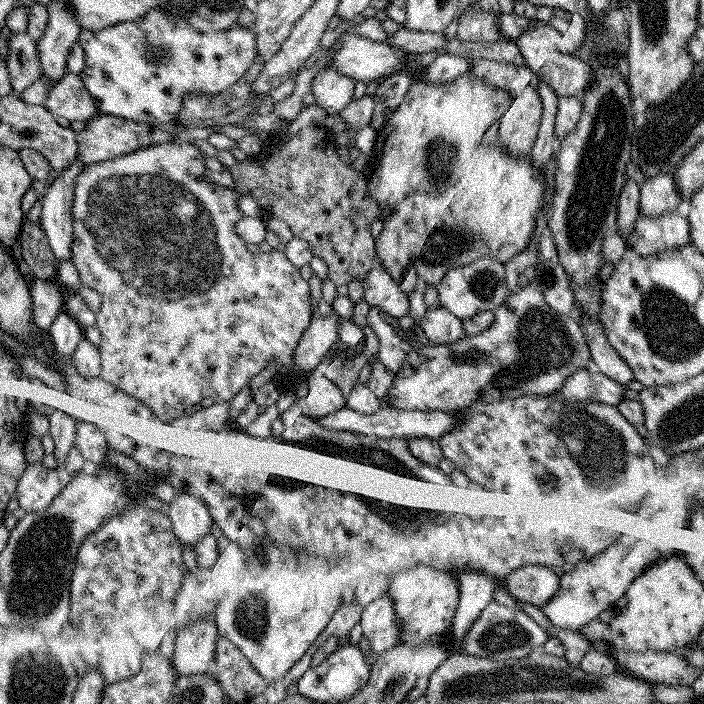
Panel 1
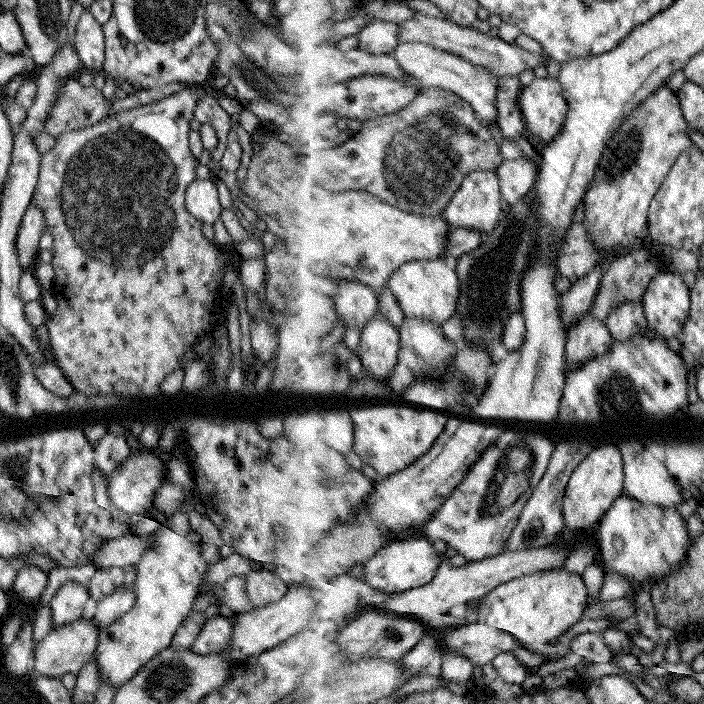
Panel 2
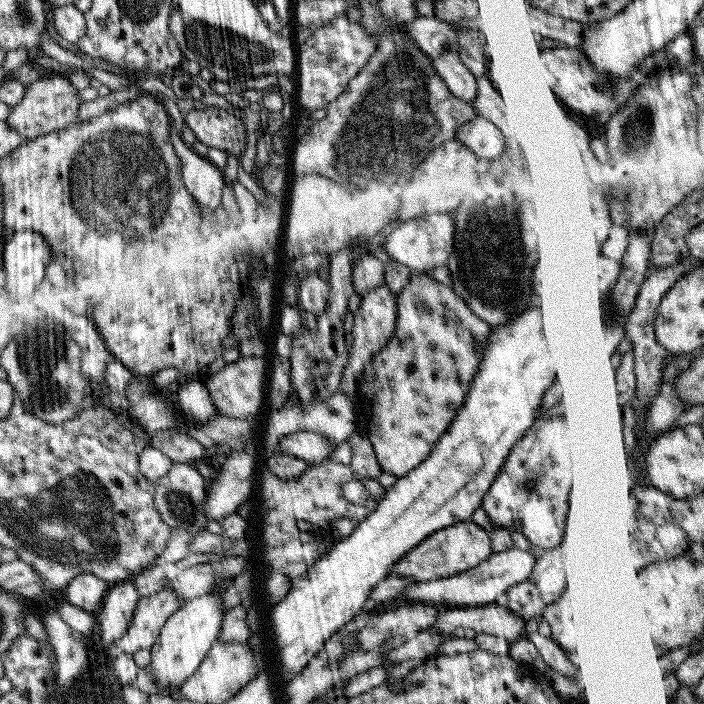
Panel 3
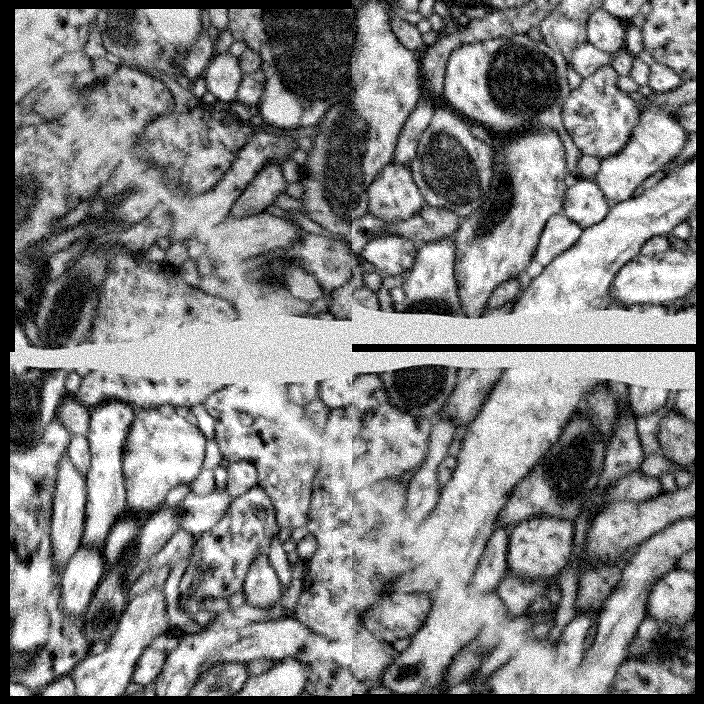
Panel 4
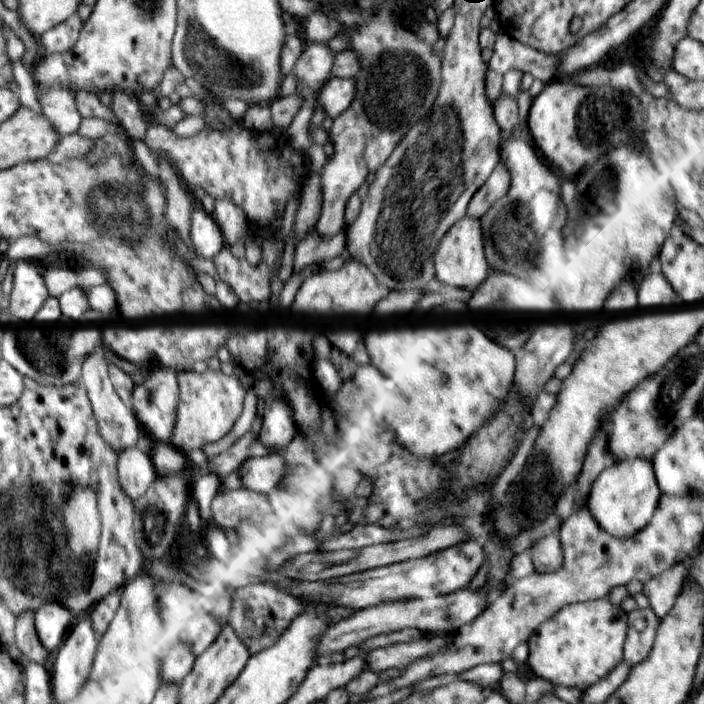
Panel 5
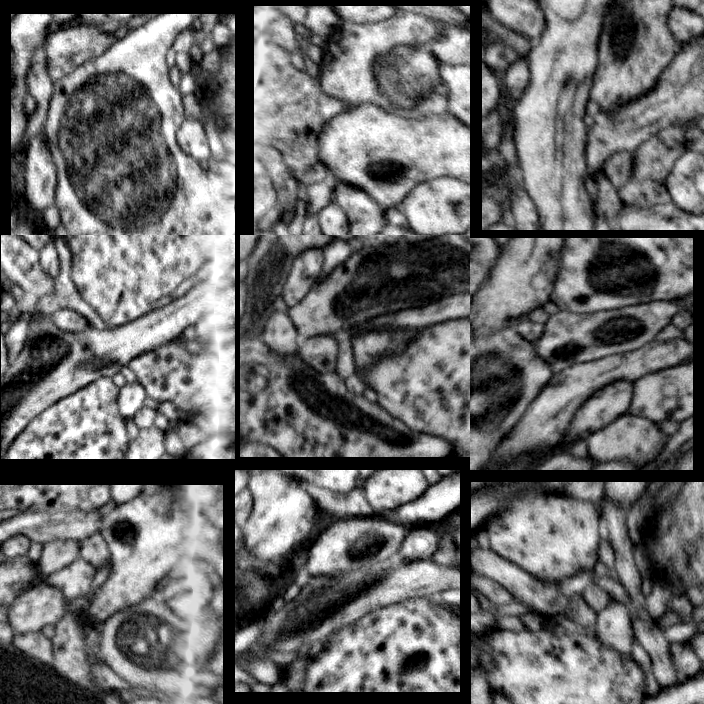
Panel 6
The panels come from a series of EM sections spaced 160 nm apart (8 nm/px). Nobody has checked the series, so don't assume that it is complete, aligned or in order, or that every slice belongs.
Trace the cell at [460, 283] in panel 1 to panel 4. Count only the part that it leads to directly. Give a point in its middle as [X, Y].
[391, 256]

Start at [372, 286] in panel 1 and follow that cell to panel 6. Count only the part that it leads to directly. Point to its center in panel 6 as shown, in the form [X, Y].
[367, 216]

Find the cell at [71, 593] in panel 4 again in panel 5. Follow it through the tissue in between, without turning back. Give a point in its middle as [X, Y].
[134, 472]

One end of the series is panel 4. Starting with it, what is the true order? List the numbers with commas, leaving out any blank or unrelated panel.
4, 5, 3, 2, 6, 1

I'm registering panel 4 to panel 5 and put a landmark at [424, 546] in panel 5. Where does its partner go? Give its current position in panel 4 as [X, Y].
[354, 596]

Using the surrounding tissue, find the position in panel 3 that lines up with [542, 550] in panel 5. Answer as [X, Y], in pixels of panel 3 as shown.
[554, 530]

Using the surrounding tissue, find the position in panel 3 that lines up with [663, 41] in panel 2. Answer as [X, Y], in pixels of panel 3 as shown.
[660, 2]

